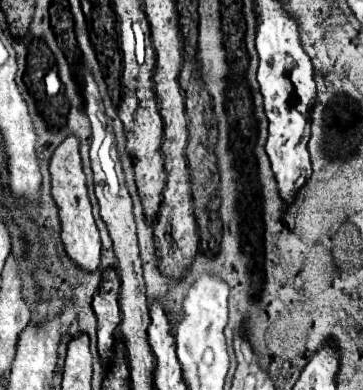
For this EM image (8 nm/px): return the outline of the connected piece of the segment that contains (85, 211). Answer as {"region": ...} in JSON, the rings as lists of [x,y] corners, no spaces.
{"region":[[[77,137],[65,139],[51,157],[51,195],[59,209],[61,219],[61,241],[65,247],[67,257],[85,273],[95,273],[101,263],[101,239],[91,215],[91,203],[87,197],[85,173],[81,169],[81,155],[79,155],[79,141]]]}

